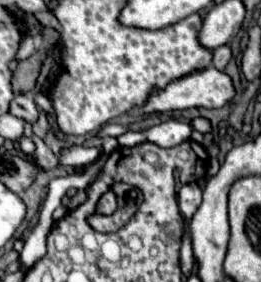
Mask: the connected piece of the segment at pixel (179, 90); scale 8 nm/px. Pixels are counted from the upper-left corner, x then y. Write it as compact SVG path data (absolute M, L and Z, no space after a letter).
M213 65L207 67L207 71L195 71L195 75L187 75L183 79L177 79L167 85L163 91L155 91L151 99L139 107L141 113L151 113L151 111L175 111L175 109L189 109L189 107L205 107L205 109L221 109L223 105L231 103L235 97L235 87L233 81L227 73L215 69Z

